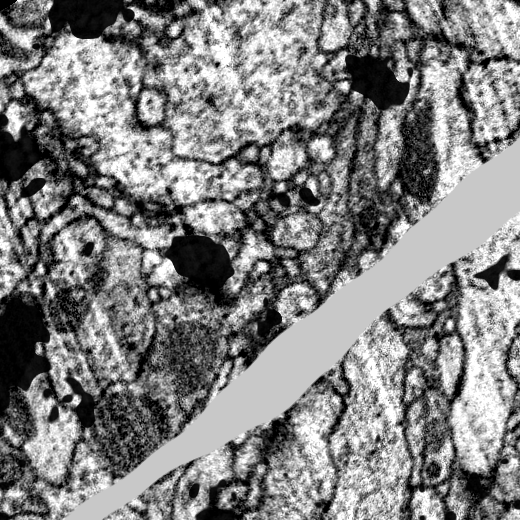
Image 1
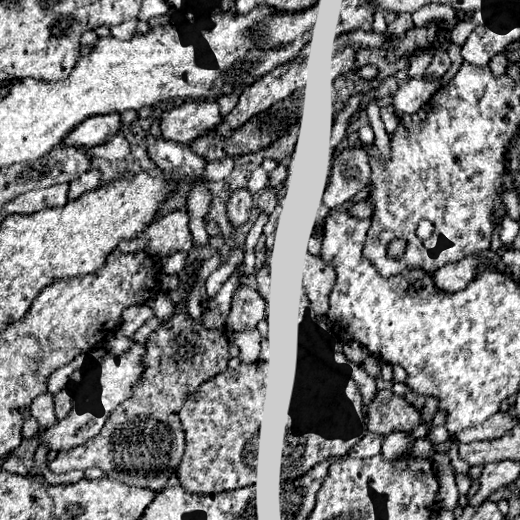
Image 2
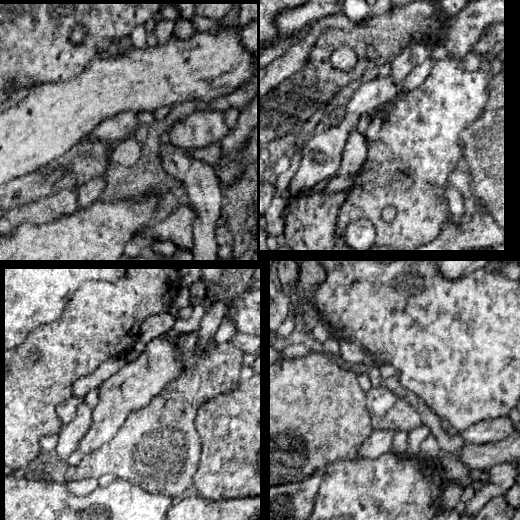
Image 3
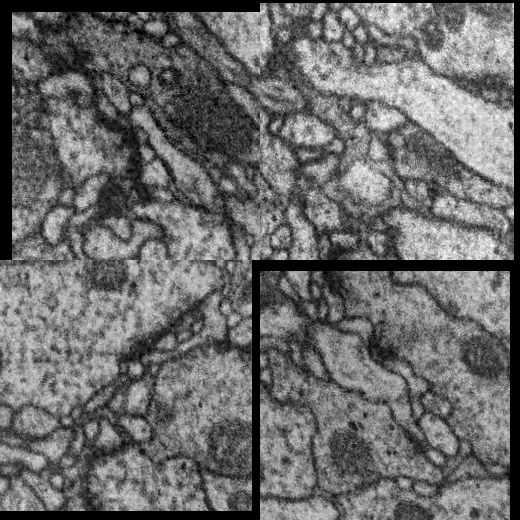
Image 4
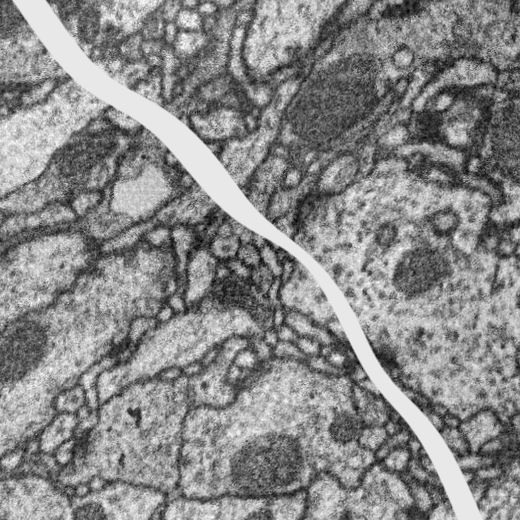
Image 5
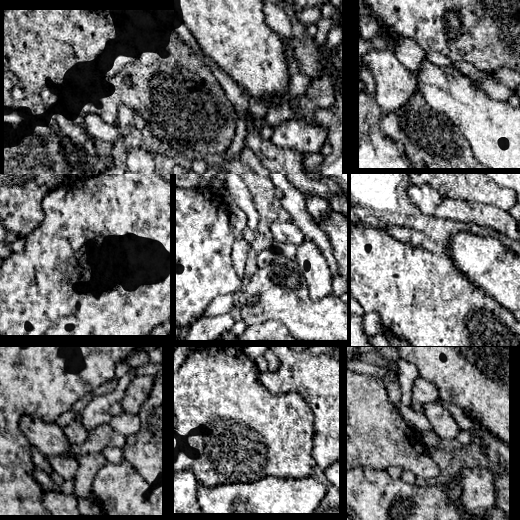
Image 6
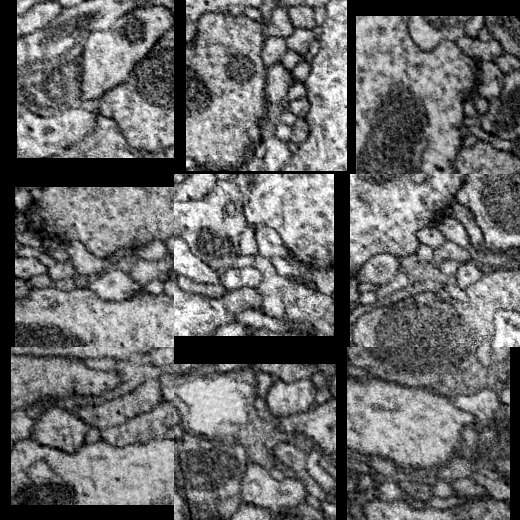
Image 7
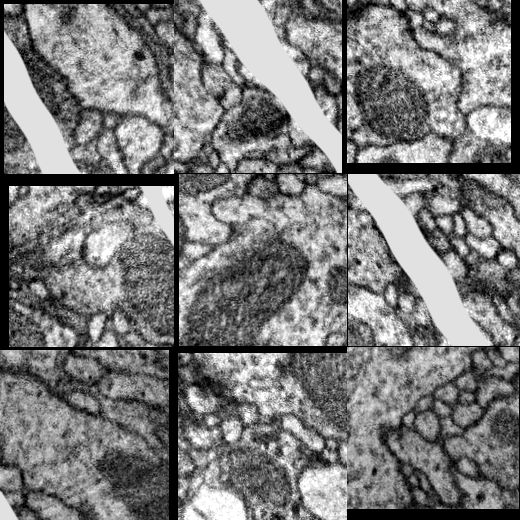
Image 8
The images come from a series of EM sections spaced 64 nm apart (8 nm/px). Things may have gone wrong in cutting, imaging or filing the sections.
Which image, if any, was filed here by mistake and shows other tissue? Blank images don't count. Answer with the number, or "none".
none

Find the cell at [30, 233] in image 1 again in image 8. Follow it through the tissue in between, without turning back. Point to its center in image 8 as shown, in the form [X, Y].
[465, 416]

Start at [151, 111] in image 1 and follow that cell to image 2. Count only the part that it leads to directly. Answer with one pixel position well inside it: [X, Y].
[450, 278]

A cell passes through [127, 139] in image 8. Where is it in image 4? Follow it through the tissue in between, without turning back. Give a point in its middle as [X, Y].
[303, 129]

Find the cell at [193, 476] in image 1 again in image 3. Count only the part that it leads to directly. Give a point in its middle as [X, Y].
[133, 388]

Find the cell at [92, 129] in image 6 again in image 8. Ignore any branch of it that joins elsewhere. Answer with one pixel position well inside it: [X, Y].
[96, 325]

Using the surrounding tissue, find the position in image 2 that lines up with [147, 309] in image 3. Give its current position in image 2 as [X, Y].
[130, 300]

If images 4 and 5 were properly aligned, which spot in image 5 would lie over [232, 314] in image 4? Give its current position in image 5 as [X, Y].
[272, 330]

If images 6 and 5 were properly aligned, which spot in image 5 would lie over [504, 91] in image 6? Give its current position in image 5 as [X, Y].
[18, 105]

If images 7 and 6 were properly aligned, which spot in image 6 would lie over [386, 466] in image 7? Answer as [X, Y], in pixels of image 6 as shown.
[271, 14]

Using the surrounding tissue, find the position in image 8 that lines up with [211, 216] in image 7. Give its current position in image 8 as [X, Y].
[255, 139]

